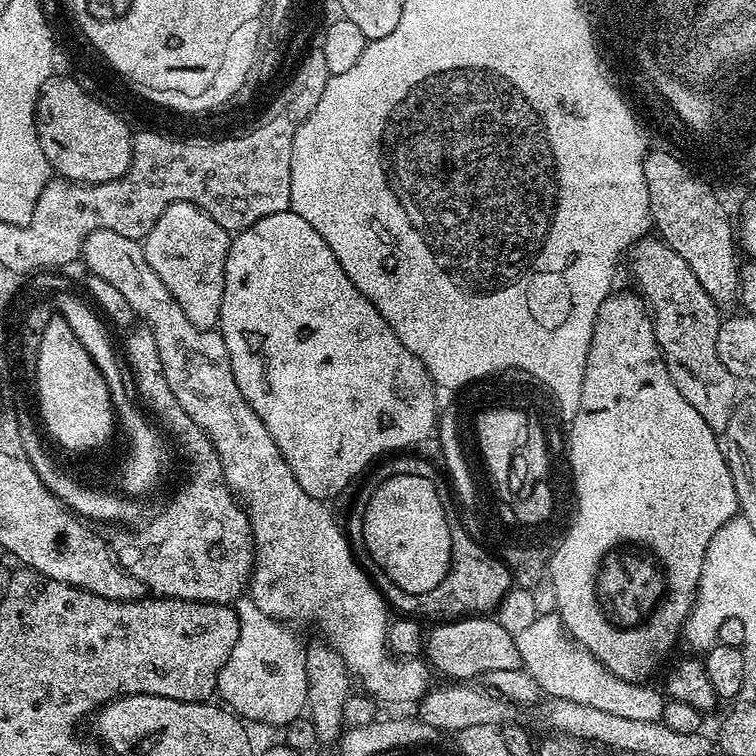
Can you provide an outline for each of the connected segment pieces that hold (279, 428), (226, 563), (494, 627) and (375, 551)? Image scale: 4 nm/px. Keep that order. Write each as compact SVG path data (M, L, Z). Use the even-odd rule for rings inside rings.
M289 210L270 214L231 237L224 262L224 289L218 331L226 342L226 350L232 359L234 382L238 382L238 390L242 392L242 398L262 420L266 430L270 432L270 438L274 438L298 486L302 486L302 490L306 490L306 494L314 498L325 502L331 501L331 496L338 495L371 460L378 459L383 452L420 444L431 432L433 435L437 431L437 389L432 383L432 375L428 373L426 366L418 357L410 354L410 350L406 350L406 346L398 342L398 334L390 330L386 318L378 314L378 310L361 294L358 286L354 286L354 282L346 278L346 270L338 266L338 258L334 258L334 250L326 246L322 234L318 234L318 230L314 230L314 226L310 226L310 222L306 222L306 218L302 218L297 212Z
M136 326L125 336L128 337L124 340L124 348L122 344L122 356L130 369L139 403L156 415L155 423L164 427L160 428L171 447L176 447L192 465L188 468L188 477L165 502L161 512L154 513L133 532L124 532L110 540L114 559L157 597L232 604L241 599L243 592L240 591L243 588L245 591L250 576L249 549L247 552L236 541L236 528L232 525L232 516L240 521L245 519L243 507L238 506L224 480L210 438L206 438L190 414L182 410L182 402L174 398L170 382L166 382L166 374L162 374L162 358L158 358L154 334L150 334L147 326Z
M470 616L459 620L437 623L433 632L426 636L426 660L449 681L472 682L480 676L487 677L494 670L514 670L522 661L516 645L515 635L507 632L496 620L484 616ZM428 652L428 656L427 656Z
M388 474L372 492L368 500L368 508L364 513L364 534L362 539L368 547L371 563L380 567L379 571L387 576L389 581L397 584L404 592L422 594L434 590L442 578L446 578L448 567L452 561L452 539L450 526L446 522L446 510L439 501L437 481L427 480L427 475L421 474Z

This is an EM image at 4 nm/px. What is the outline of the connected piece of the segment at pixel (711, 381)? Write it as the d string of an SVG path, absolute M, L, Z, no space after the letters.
M662 239L637 240L630 249L631 256L635 287L650 309L656 341L666 370L674 386L678 386L678 394L702 414L702 422L706 422L712 432L727 433L730 414L738 403L738 381L722 366L722 358L718 358L716 339L722 321L721 309L694 278L686 262Z

